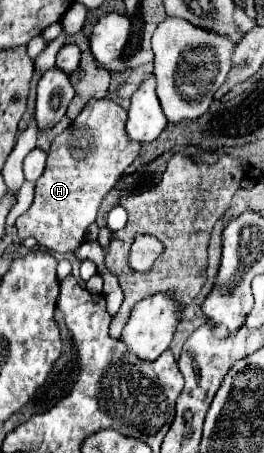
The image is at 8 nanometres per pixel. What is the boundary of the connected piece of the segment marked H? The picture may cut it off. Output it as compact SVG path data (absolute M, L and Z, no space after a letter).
M90 100L76 122L56 136L46 168L36 180L34 202L16 220L20 240L34 236L40 246L54 252L74 252L80 246L86 228L96 220L102 198L140 154L140 144L126 134L126 118L128 112L112 100Z

